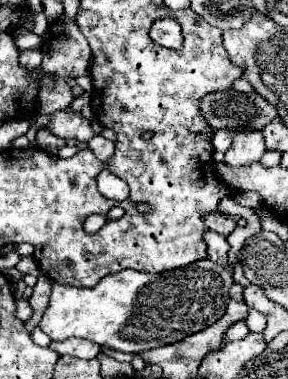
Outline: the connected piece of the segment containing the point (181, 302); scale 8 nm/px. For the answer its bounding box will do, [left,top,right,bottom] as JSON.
[40,259,232,355]

